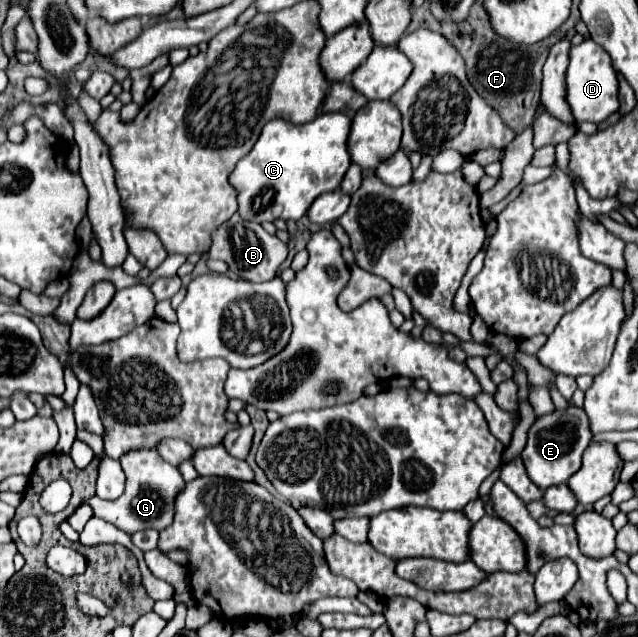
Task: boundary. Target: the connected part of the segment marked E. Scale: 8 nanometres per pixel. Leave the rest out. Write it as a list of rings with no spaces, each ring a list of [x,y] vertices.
[[[570,404],[566,410],[554,410],[550,414],[538,416],[528,430],[528,442],[526,448],[522,450],[522,460],[530,480],[542,490],[568,482],[568,478],[580,468],[582,454],[590,442],[592,442],[590,422],[580,406]]]

